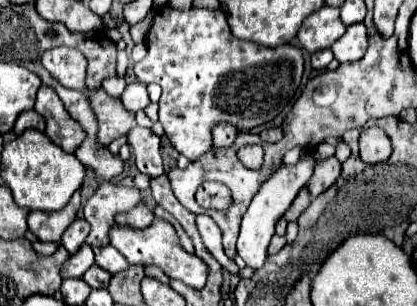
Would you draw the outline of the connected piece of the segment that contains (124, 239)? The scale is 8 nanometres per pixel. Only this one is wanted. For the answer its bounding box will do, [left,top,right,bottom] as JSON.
[110,220,208,288]

